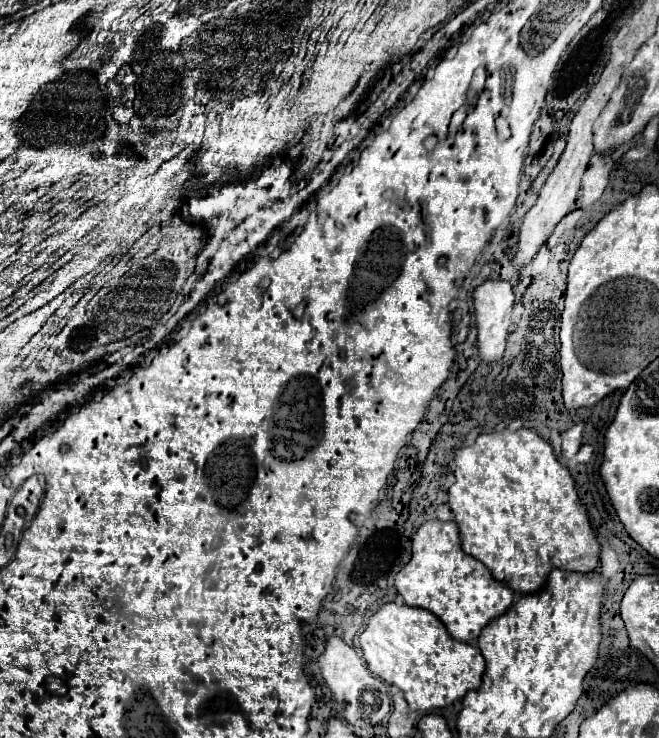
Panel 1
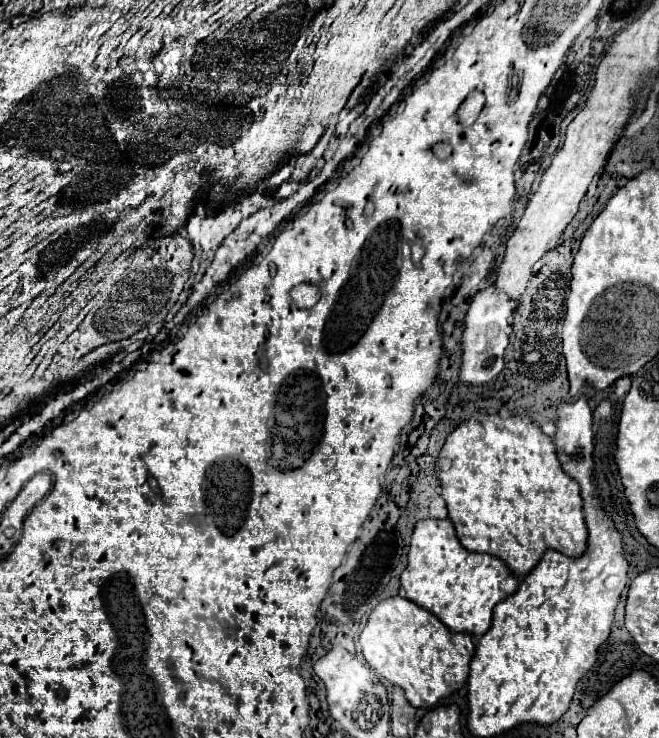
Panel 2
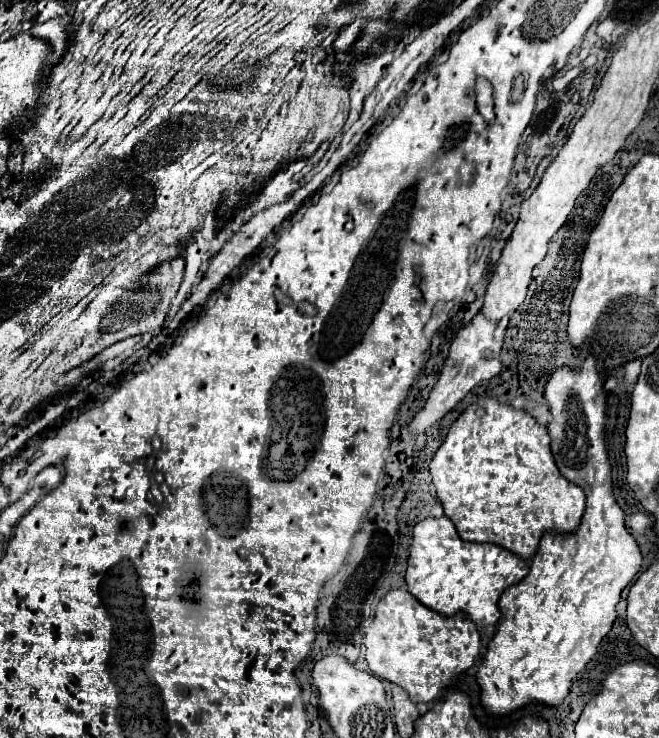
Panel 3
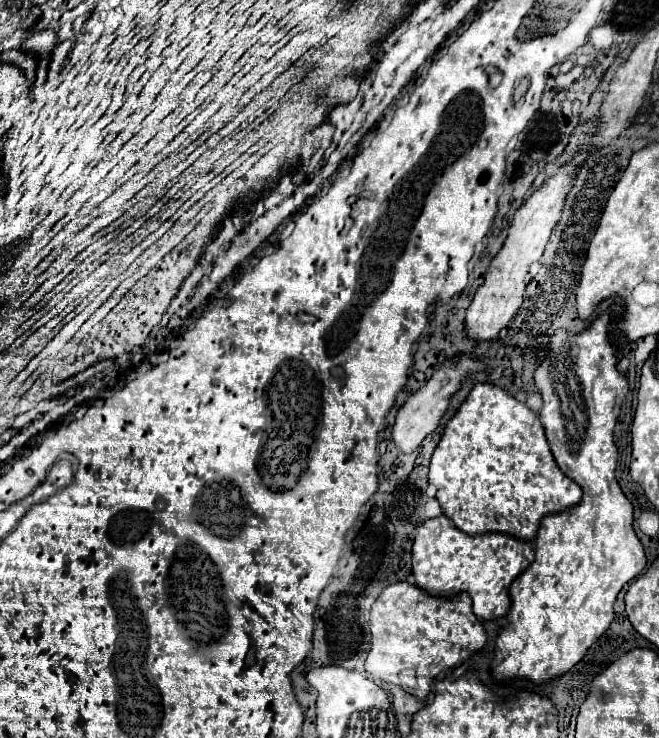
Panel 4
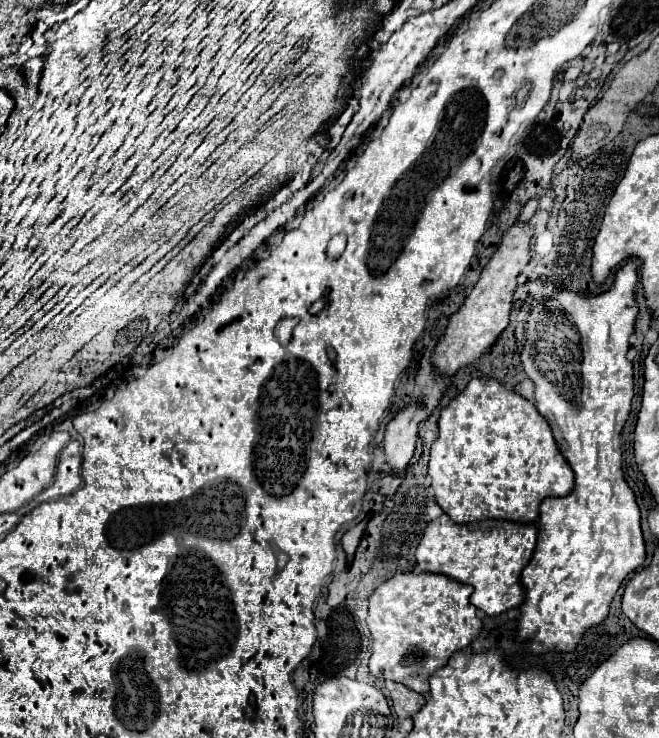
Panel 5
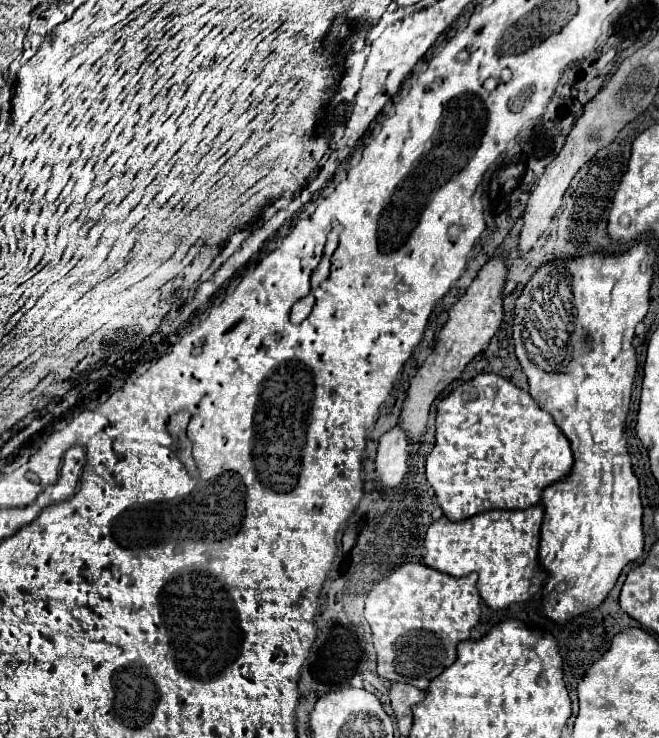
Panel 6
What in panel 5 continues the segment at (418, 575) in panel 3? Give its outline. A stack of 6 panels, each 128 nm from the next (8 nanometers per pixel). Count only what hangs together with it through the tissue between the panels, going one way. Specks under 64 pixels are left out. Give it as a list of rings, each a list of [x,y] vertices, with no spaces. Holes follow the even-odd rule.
[[[446,514],[432,520],[416,550],[416,562],[422,572],[444,574],[458,582],[474,586],[470,602],[486,612],[498,616],[510,608],[524,604],[526,590],[520,582],[522,568],[530,562],[536,546],[536,524],[494,520],[492,526],[456,524]]]

